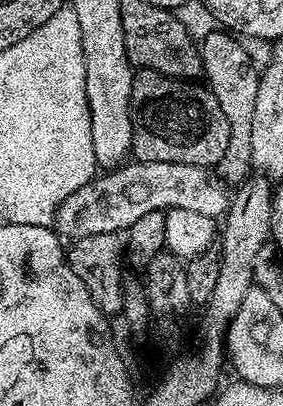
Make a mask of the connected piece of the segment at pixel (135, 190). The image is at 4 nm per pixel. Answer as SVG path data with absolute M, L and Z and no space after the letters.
M133 160L122 164L119 168L94 176L91 182L87 182L87 186L79 186L79 190L75 190L75 194L68 196L57 207L57 213L53 216L52 227L58 236L75 241L79 238L87 238L91 234L124 233L132 224L139 222L139 218L143 218L143 214L171 208L195 210L199 214L221 218L229 211L230 201L230 189L210 169L191 166L183 162Z

